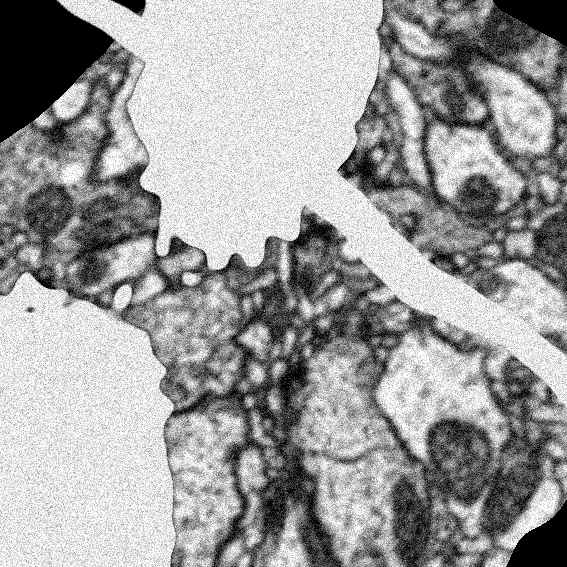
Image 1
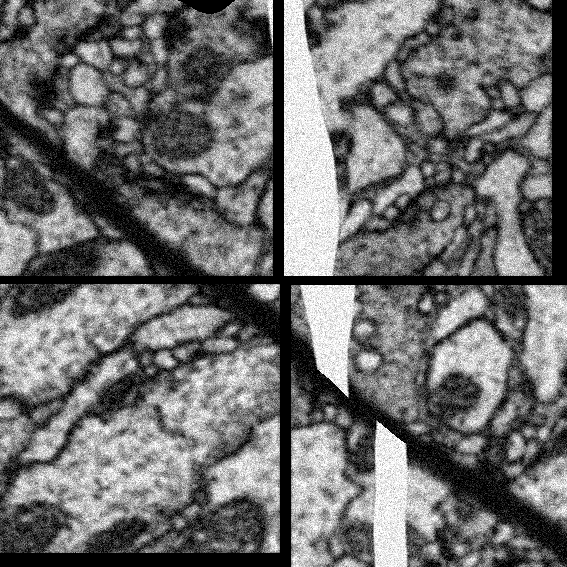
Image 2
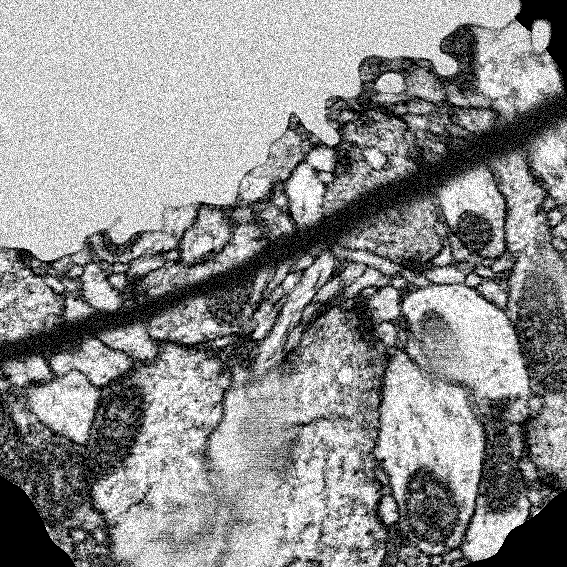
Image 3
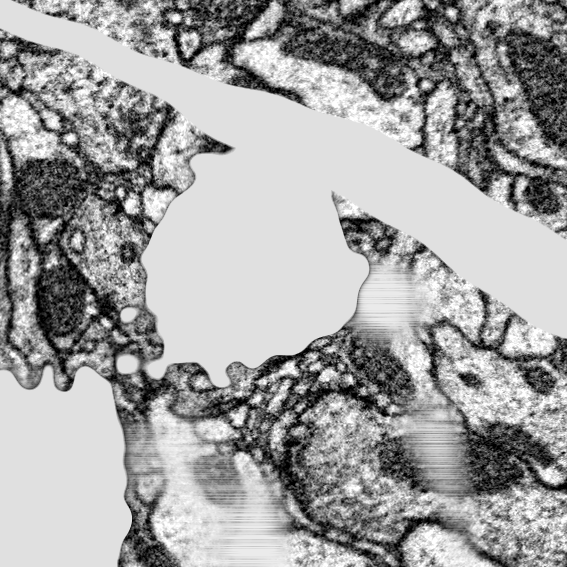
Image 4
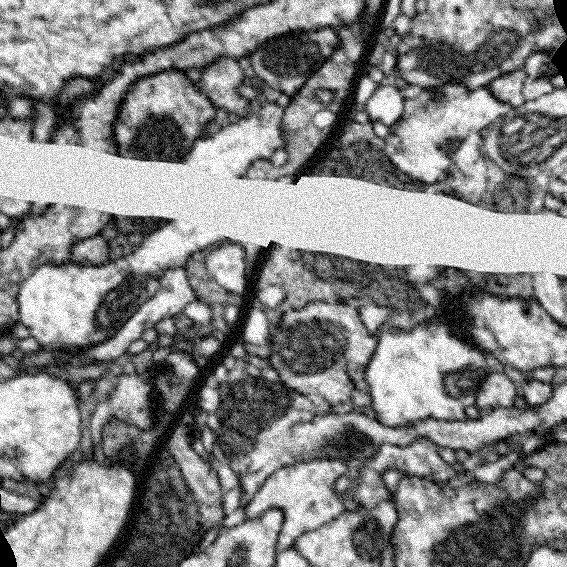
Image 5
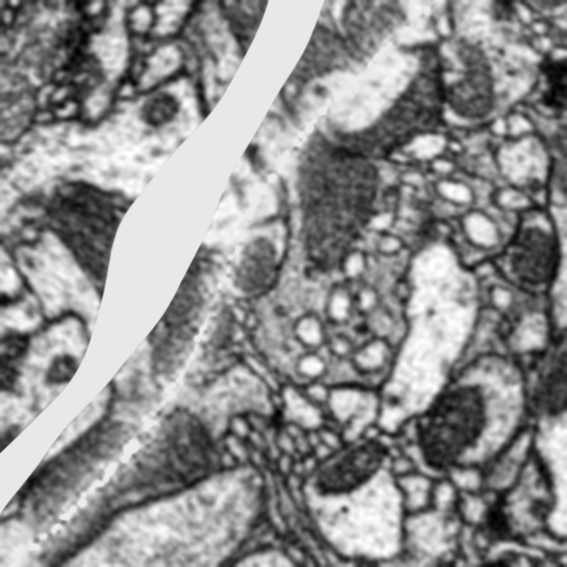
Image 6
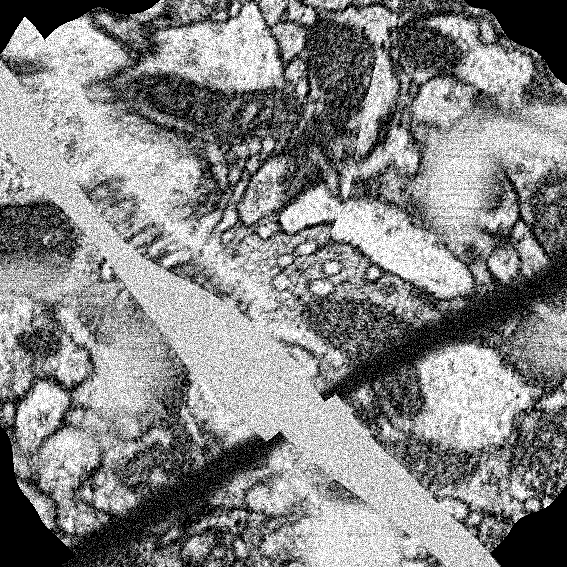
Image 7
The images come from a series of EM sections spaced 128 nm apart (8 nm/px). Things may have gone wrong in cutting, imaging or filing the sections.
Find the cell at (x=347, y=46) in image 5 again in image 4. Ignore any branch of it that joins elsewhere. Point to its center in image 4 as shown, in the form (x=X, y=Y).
(x=44, y=231)

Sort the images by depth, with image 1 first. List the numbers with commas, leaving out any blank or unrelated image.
1, 2, 3, 4, 5, 6, 7

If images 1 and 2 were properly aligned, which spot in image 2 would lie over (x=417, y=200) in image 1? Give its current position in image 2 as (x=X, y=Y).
(x=410, y=345)

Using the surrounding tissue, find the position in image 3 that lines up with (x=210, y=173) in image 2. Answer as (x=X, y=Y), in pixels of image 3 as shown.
(x=169, y=228)

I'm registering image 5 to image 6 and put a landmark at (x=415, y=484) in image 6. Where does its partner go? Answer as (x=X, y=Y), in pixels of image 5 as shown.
(x=90, y=259)

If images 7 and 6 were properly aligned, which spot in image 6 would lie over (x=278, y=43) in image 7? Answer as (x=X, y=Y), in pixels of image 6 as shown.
(x=392, y=504)

